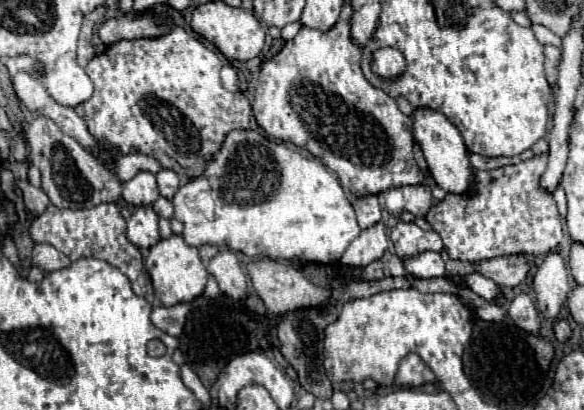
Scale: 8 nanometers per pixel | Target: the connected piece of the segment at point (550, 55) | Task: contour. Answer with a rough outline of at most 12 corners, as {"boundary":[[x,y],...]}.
{"boundary":[[544,48],[546,78],[554,88],[556,62],[560,58],[560,48]]}

